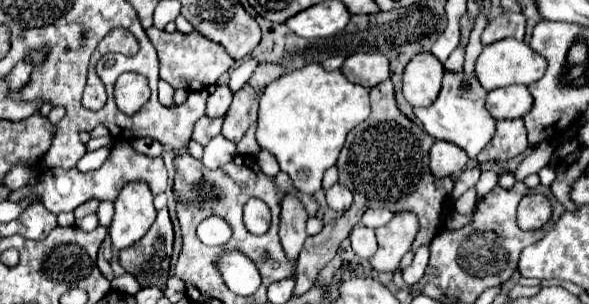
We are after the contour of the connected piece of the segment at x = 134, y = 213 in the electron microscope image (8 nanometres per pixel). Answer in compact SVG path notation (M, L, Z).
M126 183L118 195L118 199L114 201L114 217L112 217L112 223L110 223L110 237L112 237L112 245L120 251L120 249L126 249L130 247L132 243L136 243L148 229L150 225L154 223L156 219L156 209L154 209L154 203L152 203L154 195L152 191L148 191L148 183Z

